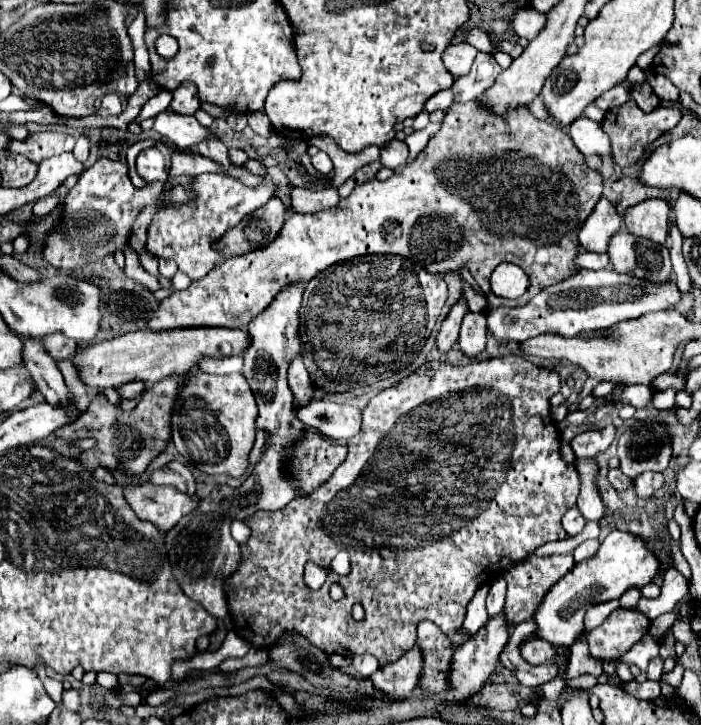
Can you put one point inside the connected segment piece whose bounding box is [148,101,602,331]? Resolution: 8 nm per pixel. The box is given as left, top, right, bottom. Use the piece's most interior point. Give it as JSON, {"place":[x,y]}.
{"place":[487,189]}

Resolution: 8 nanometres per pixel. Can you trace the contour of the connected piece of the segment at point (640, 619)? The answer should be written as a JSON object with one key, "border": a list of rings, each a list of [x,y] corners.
{"border":[[[616,609],[596,629],[588,631],[588,643],[592,657],[600,661],[620,659],[634,643],[638,643],[650,627],[650,619],[638,609]]]}

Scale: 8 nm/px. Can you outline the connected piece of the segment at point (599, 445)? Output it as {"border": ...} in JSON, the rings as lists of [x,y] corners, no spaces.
{"border":[[[608,425],[600,431],[588,431],[582,435],[576,435],[572,441],[572,449],[576,457],[596,457],[598,453],[606,451],[616,435],[616,427]]]}

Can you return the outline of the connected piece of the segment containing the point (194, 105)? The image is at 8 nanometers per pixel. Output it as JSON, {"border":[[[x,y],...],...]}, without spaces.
{"border":[[[182,83],[176,91],[172,91],[172,95],[172,111],[180,115],[194,115],[196,109],[200,109],[200,99],[196,99],[196,87],[192,87],[192,83]]]}

